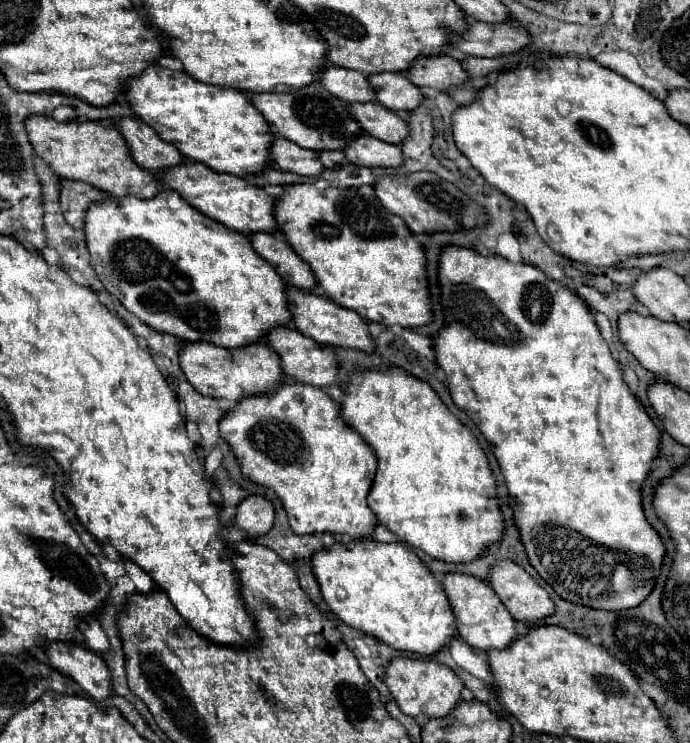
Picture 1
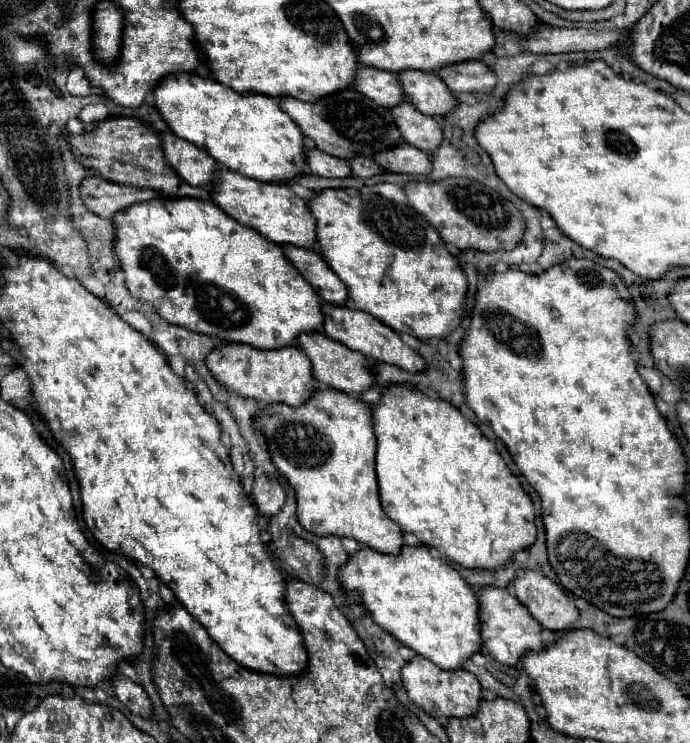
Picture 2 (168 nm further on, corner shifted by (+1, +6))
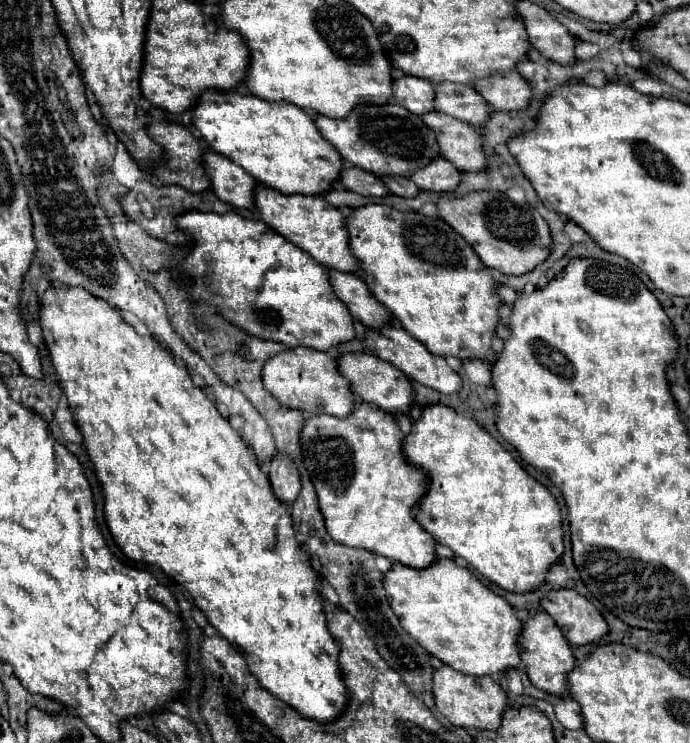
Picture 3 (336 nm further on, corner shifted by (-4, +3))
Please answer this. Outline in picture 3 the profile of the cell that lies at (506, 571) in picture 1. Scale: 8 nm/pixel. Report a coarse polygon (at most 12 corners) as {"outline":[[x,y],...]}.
{"outline":[[576,590],[548,592],[542,608],[572,646],[610,632]]}

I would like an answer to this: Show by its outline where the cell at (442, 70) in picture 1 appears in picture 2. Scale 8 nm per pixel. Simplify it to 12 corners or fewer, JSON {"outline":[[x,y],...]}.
{"outline":[[481,61],[437,69],[451,93],[489,93],[495,75]]}

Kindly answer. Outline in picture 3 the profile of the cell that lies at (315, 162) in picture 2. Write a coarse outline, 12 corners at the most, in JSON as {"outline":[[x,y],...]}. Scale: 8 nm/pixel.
{"outline":[[356,166],[342,170],[340,182],[362,196],[388,196],[380,176]]}

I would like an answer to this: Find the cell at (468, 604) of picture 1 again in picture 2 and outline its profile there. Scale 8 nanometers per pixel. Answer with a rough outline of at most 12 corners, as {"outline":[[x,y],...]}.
{"outline":[[481,587],[483,649],[517,665],[541,627],[509,589]]}

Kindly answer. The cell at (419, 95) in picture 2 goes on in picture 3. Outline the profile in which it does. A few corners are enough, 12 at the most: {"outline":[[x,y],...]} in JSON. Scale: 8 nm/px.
{"outline":[[436,84],[436,110],[482,126],[492,108],[474,86]]}

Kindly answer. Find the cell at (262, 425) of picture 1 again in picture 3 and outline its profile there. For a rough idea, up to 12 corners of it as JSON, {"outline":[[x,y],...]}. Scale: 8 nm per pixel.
{"outline":[[314,414],[304,462],[338,544],[422,570],[428,476],[392,414]]}

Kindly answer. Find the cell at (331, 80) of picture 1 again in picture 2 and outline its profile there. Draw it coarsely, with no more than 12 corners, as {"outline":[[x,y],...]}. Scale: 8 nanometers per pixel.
{"outline":[[357,69],[353,89],[383,107],[403,101],[397,75]]}

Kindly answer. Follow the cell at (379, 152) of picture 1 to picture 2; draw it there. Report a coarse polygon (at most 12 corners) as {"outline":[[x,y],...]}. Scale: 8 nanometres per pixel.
{"outline":[[399,143],[373,161],[393,173],[429,173],[427,153]]}

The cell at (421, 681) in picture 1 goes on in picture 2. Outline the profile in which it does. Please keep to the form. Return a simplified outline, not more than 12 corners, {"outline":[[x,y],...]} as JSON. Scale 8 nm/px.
{"outline":[[415,655],[401,669],[407,697],[427,715],[469,717],[481,685],[463,669]]}

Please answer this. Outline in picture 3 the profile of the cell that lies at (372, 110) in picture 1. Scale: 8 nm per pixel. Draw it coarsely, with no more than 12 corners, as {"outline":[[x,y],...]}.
{"outline":[[442,112],[422,116],[460,172],[488,166],[482,132]]}

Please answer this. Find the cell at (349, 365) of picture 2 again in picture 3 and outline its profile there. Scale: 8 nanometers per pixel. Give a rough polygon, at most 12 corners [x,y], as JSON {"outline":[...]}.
{"outline":[[342,354],[338,370],[358,400],[390,414],[414,404],[410,378],[368,354]]}

